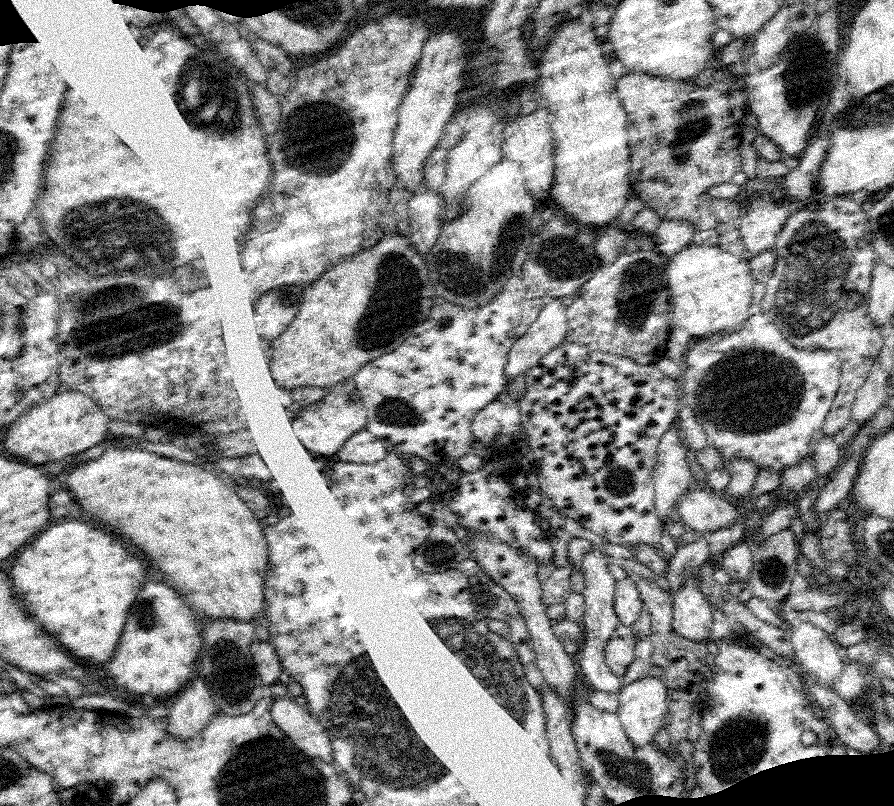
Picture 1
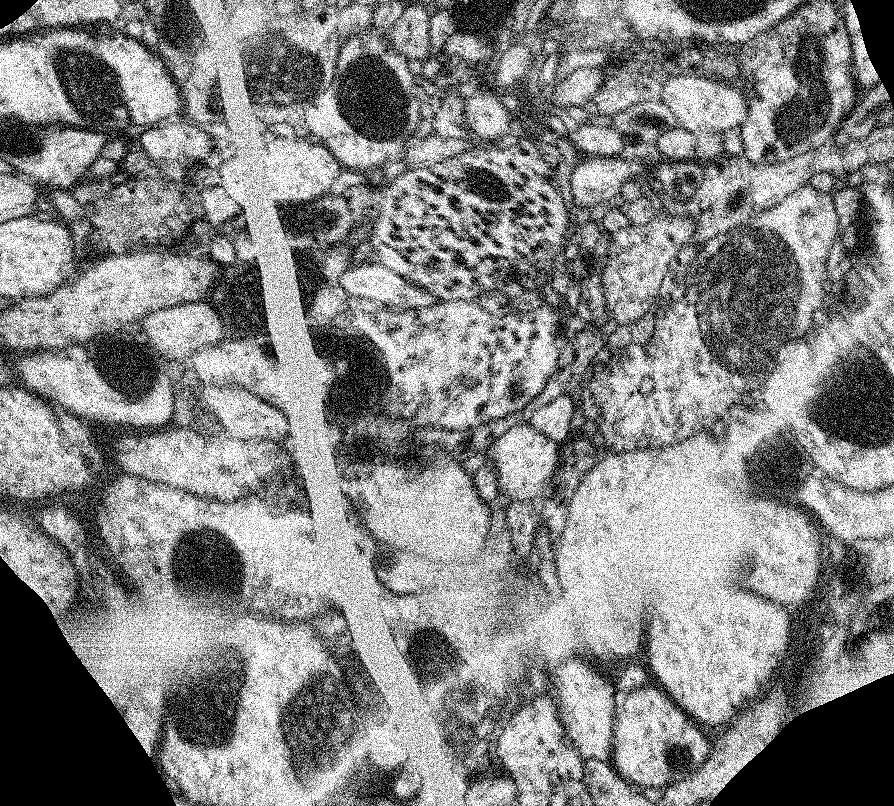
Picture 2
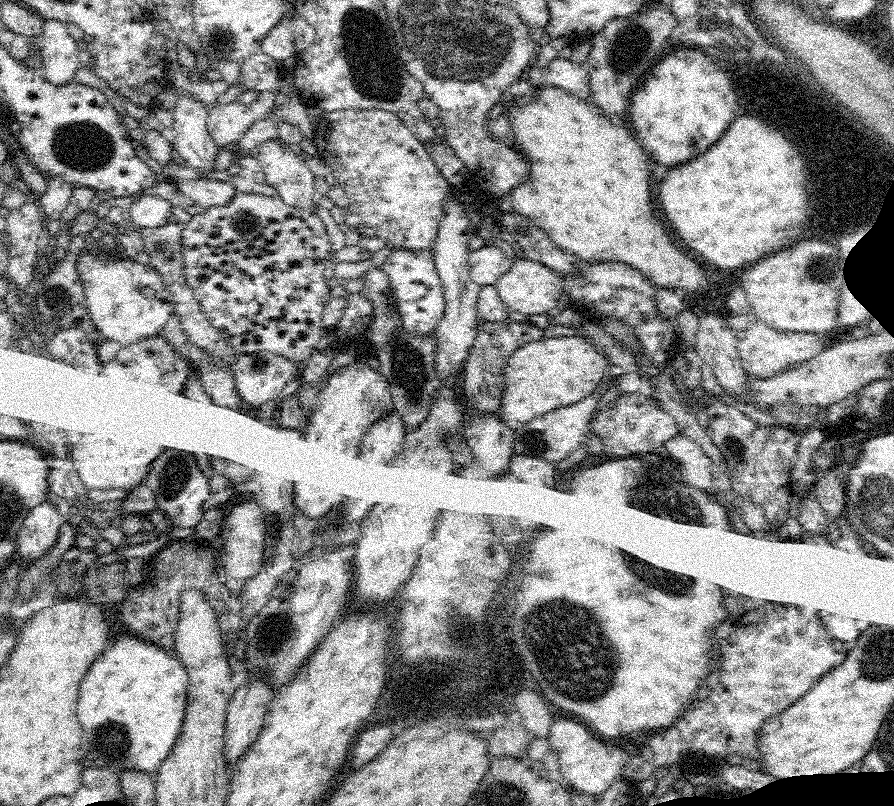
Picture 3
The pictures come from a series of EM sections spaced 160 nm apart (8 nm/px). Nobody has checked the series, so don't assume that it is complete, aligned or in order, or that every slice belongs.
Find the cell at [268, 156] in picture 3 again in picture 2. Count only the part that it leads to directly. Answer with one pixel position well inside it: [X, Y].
[598, 178]

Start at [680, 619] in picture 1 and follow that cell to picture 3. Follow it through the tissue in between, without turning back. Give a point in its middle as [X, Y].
[197, 150]

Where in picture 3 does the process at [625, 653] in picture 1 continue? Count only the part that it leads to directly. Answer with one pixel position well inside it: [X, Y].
[279, 45]

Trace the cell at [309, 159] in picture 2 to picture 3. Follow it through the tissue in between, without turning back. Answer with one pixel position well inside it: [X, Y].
[119, 446]

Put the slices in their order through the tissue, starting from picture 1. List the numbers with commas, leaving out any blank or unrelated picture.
1, 2, 3

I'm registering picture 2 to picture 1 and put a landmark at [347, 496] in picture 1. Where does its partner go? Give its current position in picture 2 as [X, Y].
[599, 421]

